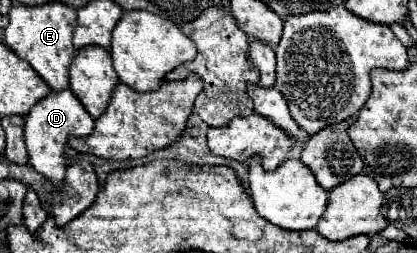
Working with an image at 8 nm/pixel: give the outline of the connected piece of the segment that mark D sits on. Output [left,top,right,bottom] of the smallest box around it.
[24,89,94,185]

